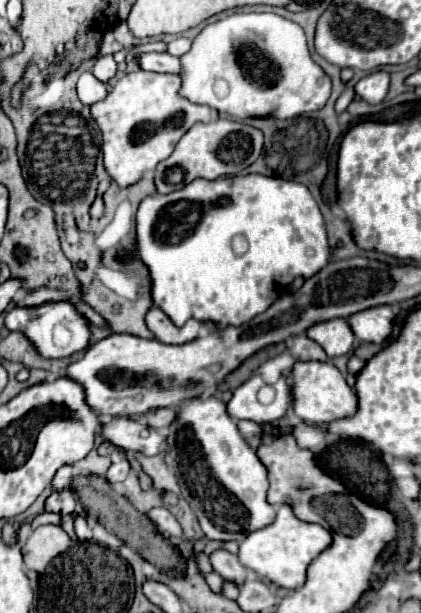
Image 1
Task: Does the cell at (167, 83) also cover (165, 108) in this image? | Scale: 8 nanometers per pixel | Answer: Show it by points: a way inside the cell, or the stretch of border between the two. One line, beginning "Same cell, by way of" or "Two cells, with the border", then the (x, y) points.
Same cell, by way of (171, 96)

